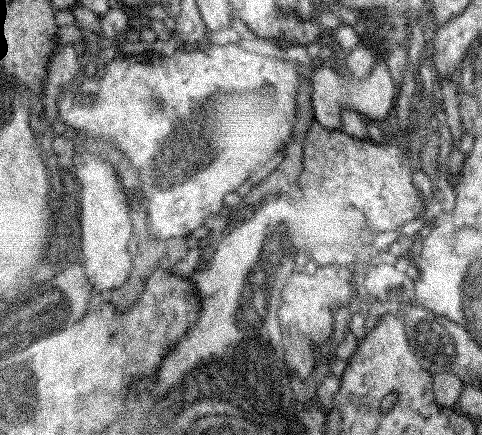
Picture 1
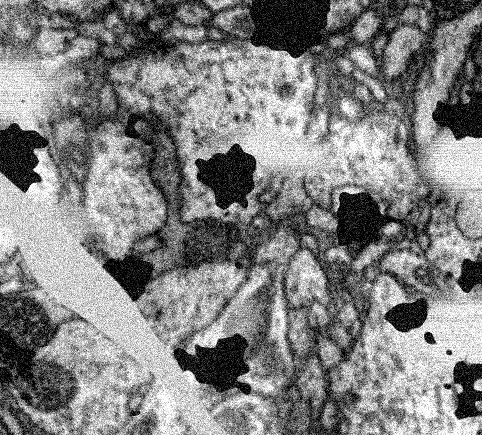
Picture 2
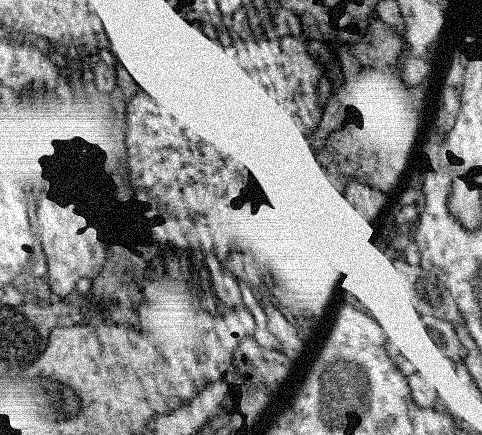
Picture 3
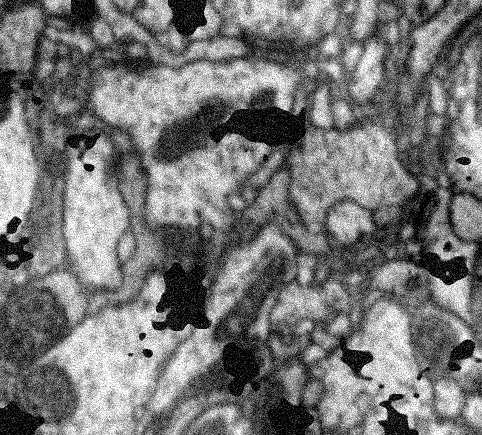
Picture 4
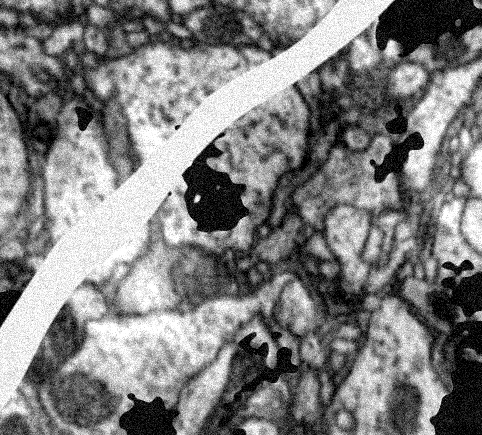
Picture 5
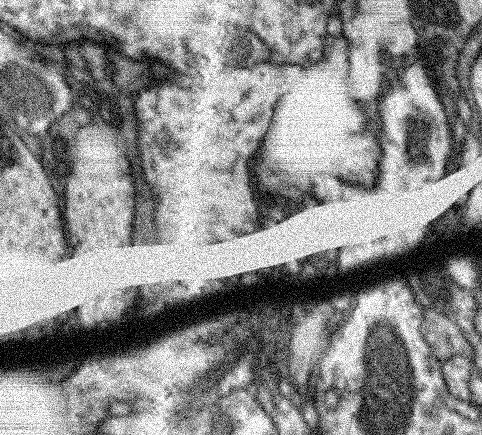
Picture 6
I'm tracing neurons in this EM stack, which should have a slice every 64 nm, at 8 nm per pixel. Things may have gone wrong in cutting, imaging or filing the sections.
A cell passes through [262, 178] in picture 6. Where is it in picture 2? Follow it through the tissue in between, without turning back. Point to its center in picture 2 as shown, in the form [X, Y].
[377, 157]

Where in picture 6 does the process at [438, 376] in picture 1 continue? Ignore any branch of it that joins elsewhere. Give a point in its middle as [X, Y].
[456, 373]

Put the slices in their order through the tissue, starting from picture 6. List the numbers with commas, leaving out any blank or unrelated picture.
6, 3, 5, 2, 4, 1

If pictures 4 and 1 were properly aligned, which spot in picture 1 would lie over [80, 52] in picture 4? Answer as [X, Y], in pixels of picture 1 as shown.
[87, 47]

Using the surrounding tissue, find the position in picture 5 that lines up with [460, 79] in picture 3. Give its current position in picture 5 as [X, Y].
[473, 129]

